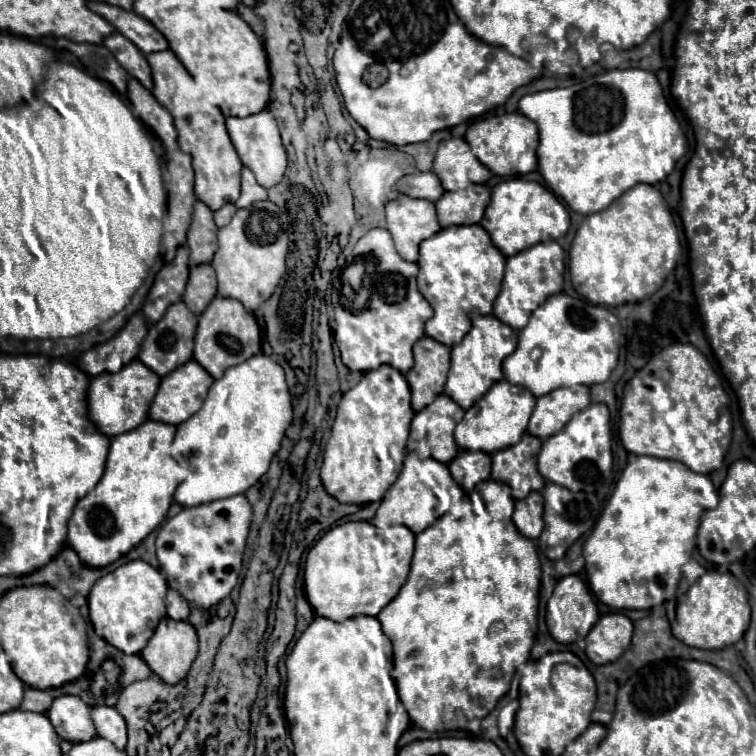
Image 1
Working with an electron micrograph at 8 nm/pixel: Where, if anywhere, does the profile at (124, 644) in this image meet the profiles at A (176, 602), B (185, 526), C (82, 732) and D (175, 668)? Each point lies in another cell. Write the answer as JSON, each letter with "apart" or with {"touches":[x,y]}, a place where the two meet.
{"A":{"touches":[165,602]},"B":{"touches":[164,577]},"C":"apart","D":{"touches":[152,634]}}

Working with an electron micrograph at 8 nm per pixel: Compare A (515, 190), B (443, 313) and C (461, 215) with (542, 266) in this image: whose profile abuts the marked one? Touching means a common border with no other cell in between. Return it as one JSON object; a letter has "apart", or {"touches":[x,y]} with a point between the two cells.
{"A":{"touches":[530,247]},"B":{"touches":[500,286]},"C":"apart"}

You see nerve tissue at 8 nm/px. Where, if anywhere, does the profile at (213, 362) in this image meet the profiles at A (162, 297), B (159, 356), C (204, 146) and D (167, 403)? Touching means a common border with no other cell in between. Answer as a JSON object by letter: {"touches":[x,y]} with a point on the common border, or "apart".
{"A":"apart","B":{"touches":[194,336]},"C":"apart","D":{"touches":[203,367]}}

